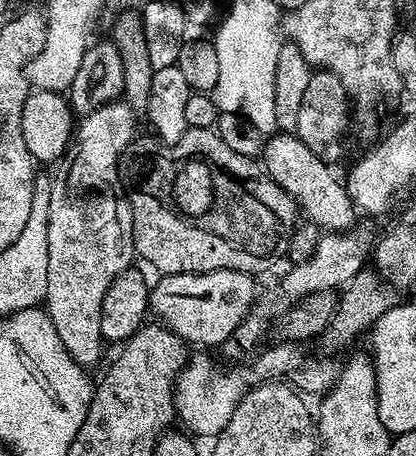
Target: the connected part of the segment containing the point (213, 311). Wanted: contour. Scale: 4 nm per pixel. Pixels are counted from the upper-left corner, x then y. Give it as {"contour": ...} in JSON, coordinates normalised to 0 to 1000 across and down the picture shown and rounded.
{"contour":[[[519,590],[500,599],[459,599],[454,603],[389,603],[382,621],[375,618],[361,632],[358,689],[377,706],[433,741],[450,754],[478,752],[478,763],[524,761],[531,752],[550,754],[560,746],[572,715],[589,704],[601,689],[611,664],[611,612],[608,601],[558,590]]]}

